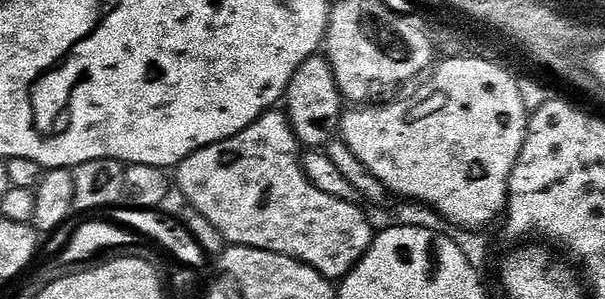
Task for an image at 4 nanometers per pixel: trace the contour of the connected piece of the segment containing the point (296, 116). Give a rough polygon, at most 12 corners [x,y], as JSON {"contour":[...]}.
{"contour":[[327,57],[307,58],[282,99],[301,147],[337,133],[342,99]]}

